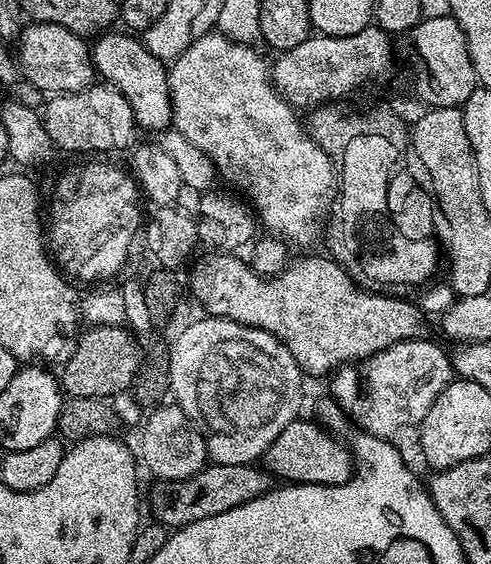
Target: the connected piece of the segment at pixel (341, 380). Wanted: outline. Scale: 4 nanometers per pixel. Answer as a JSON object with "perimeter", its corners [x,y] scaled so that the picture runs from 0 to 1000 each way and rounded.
{"perimeter":[[[870,599],[847,603],[811,603],[798,613],[774,621],[762,631],[749,633],[741,642],[745,652],[745,704],[729,702],[729,660],[727,651],[699,649],[678,661],[680,676],[672,681],[670,700],[697,722],[697,729],[707,739],[721,745],[731,761],[739,766],[756,766],[762,773],[784,773],[802,777],[817,759],[827,759],[833,752],[841,755],[857,754],[864,734],[880,720],[880,713],[916,683],[921,672],[921,638],[892,610],[882,610]]]}

